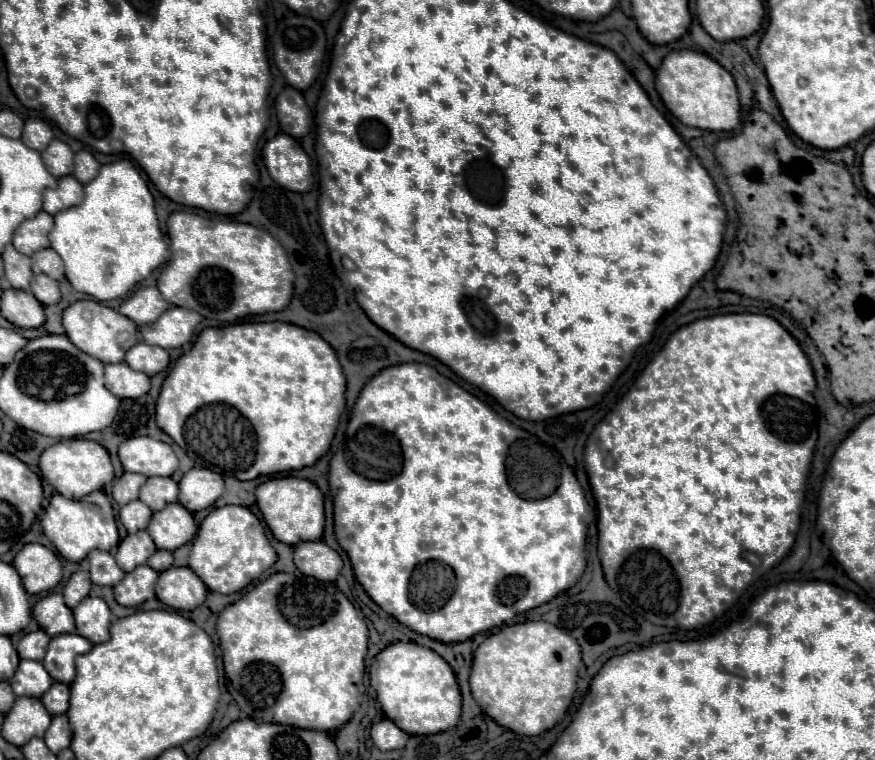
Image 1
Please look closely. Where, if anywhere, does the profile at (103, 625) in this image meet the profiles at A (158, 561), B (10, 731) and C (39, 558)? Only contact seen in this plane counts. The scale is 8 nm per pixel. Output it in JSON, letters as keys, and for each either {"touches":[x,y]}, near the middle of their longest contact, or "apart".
{"A":"apart","B":"apart","C":"apart"}

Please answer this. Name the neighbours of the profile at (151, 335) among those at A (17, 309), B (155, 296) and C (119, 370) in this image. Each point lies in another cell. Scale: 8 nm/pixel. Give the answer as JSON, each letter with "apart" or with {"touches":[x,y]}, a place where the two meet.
{"A":"apart","B":{"touches":[156,320]},"C":"apart"}

